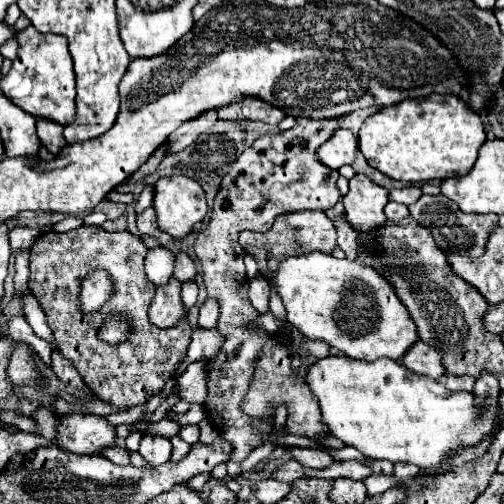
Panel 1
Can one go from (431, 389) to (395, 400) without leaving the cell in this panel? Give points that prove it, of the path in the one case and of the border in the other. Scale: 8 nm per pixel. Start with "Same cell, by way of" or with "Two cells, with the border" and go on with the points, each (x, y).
Same cell, by way of (430, 385)

